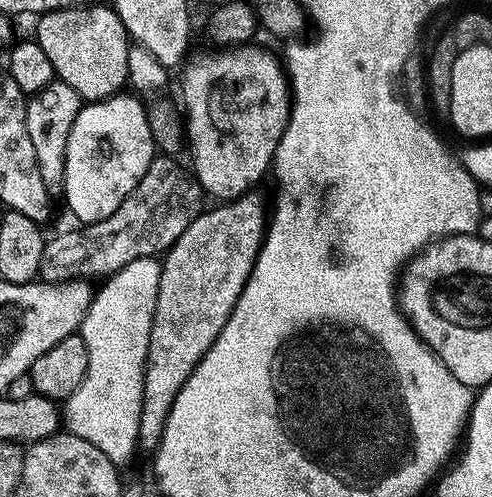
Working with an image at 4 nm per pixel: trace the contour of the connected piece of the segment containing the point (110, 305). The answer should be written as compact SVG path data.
M156 258L131 261L122 271L108 276L100 284L79 328L84 344L87 345L88 369L83 385L79 385L77 392L64 402L63 425L70 434L83 437L84 440L90 441L91 445L102 450L118 467L124 466L138 446L147 349L150 347L151 327L159 297L160 276L161 264Z

